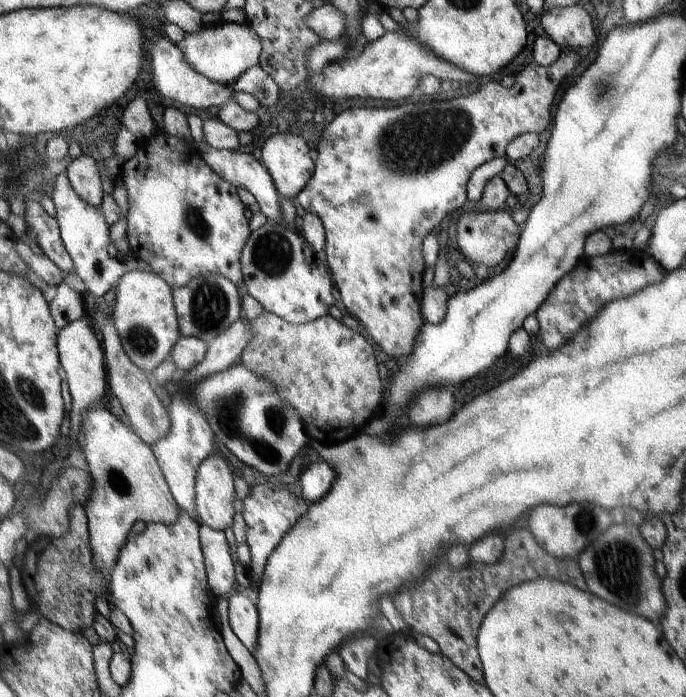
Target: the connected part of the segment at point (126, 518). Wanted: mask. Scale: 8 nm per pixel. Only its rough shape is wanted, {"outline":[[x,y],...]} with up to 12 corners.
{"outline":[[83,416],[91,561],[109,581],[132,525],[179,506],[151,445]]}

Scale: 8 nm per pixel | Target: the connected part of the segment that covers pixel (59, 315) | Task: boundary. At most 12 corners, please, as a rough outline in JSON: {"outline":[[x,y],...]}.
{"outline":[[64,281],[49,309],[58,330],[84,316],[82,294]]}

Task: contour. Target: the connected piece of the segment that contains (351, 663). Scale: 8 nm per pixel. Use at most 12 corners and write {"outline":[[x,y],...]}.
{"outline":[[370,636],[336,650],[345,670],[363,681],[367,659],[378,642]]}

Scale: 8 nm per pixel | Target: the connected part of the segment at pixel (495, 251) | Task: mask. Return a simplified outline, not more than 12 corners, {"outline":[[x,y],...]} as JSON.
{"outline":[[511,210],[465,213],[458,252],[473,266],[498,266],[521,230]]}

